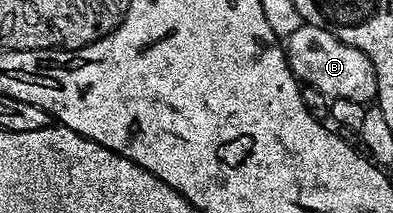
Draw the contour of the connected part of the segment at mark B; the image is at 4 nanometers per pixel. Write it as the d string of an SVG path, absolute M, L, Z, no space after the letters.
M301 25L286 36L288 63L296 78L320 90L329 100L349 99L365 105L376 99L376 74L366 53L346 45L324 27Z

